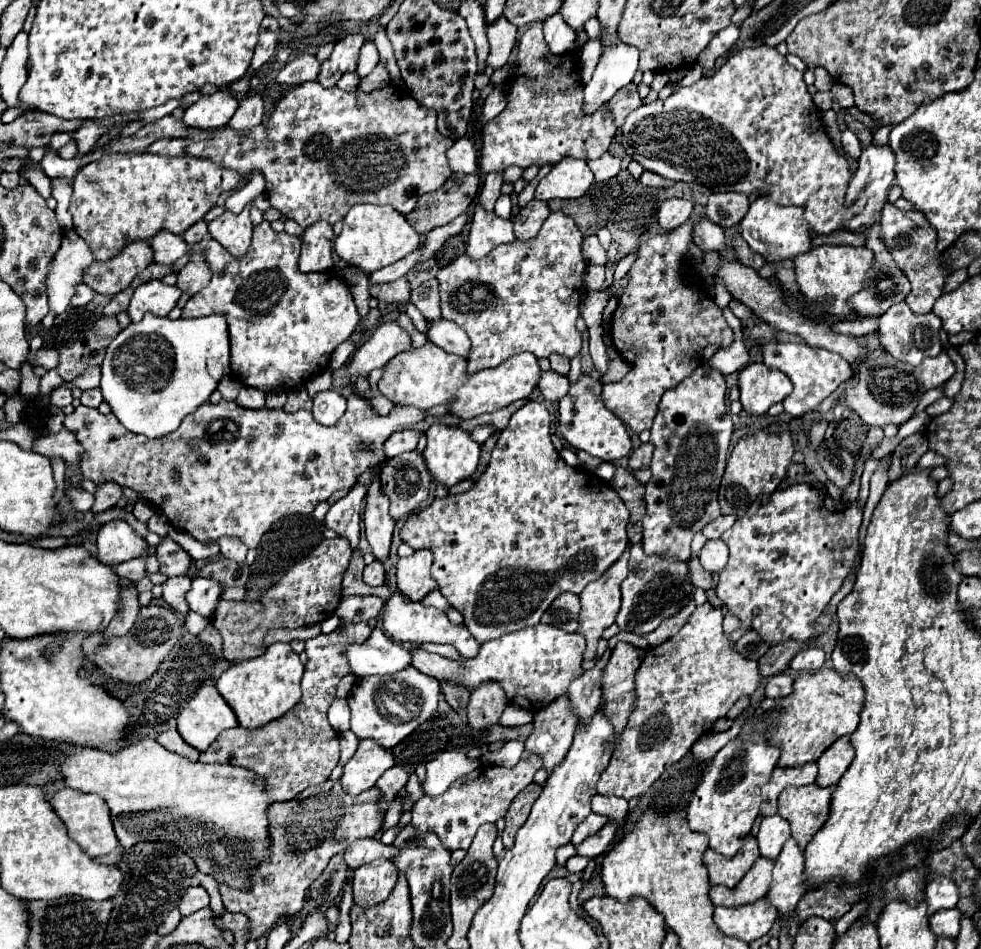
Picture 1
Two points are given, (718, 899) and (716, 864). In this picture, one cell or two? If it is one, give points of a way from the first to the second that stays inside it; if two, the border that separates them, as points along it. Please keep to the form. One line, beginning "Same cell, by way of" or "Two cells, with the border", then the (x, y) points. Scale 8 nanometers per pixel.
Two cells, with the border (712, 887), (723, 885), (730, 889), (734, 888), (761, 856)

